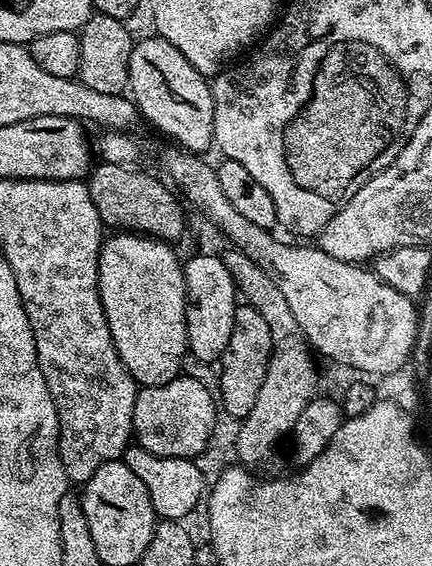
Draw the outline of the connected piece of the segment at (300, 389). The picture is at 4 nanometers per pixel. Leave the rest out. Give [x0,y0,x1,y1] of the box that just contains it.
[233,342,319,469]

